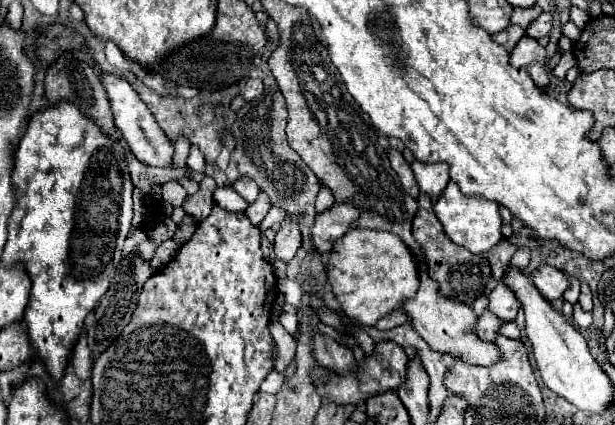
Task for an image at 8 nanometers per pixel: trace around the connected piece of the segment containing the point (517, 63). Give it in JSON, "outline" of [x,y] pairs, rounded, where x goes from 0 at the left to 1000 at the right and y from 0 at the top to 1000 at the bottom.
{"outline":[[[850,85],[837,118],[831,122],[828,151],[837,160],[857,160],[870,202],[886,207],[893,198],[893,179],[889,179],[889,160],[886,160],[886,113],[876,108],[873,94]]]}

